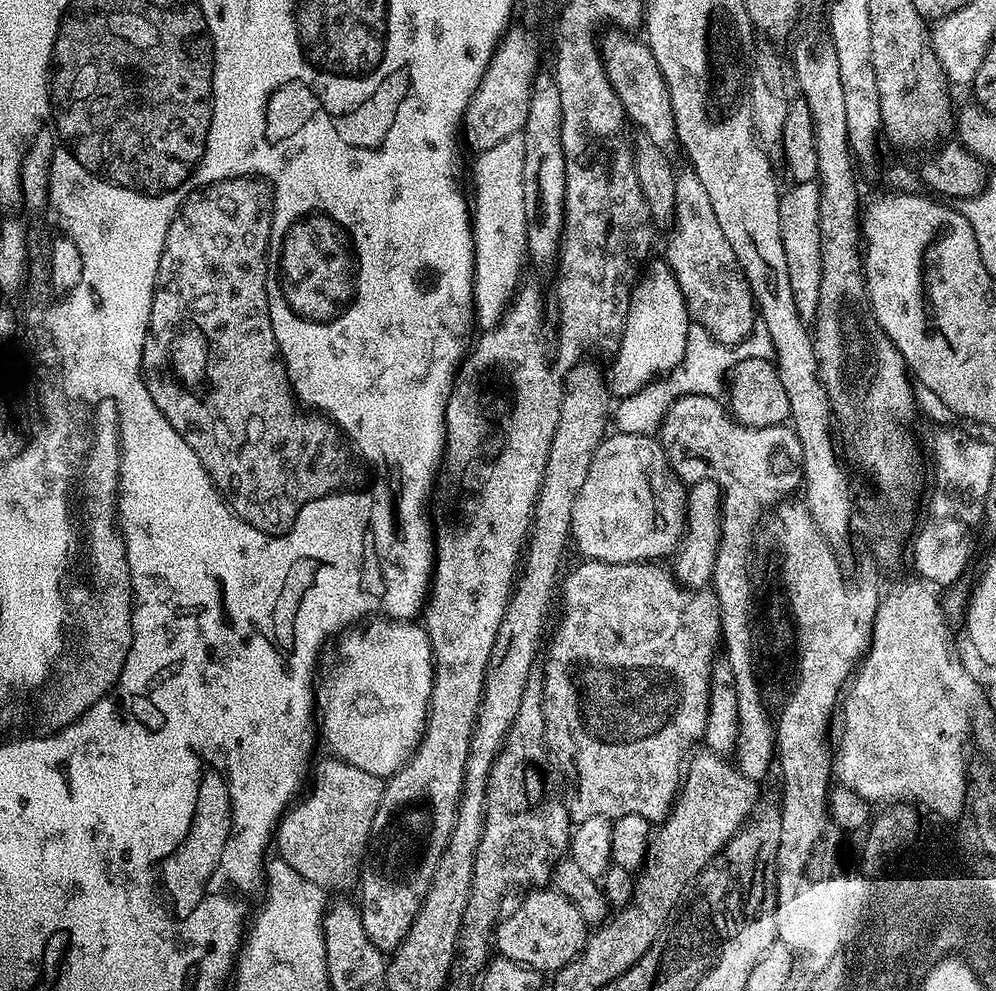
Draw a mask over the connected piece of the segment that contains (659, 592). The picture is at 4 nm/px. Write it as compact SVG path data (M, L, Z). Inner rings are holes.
M585 559L568 577L563 577L558 596L564 599L564 613L560 616L560 629L548 644L548 657L544 660L544 742L548 745L551 759L559 775L572 789L567 789L568 814L573 821L605 816L607 820L617 820L626 814L642 814L649 822L663 821L672 811L673 804L682 783L682 761L684 752L693 751L692 743L699 741L706 730L706 710L708 709L708 676L712 672L712 662L716 646L721 639L722 613L716 601L715 591L685 588L671 571L668 572L656 562L638 564L607 564L601 560Z

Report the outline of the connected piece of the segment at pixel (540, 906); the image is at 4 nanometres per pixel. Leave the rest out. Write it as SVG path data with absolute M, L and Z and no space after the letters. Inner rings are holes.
M532 890L529 896L509 914L497 923L494 929L494 948L501 957L512 960L516 964L535 968L543 974L554 974L562 966L576 959L584 948L590 935L589 925L585 924L582 914L567 900L564 895L555 890Z

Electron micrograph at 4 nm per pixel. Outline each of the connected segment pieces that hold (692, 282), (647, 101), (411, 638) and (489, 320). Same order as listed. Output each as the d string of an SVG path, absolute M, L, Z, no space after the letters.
M685 170L684 173L680 172L677 175L674 198L676 199L676 214L671 222L672 237L668 240L666 263L676 276L676 282L684 295L689 317L722 343L736 346L736 343L743 336L750 335L752 327L755 324L757 327L758 324L758 309L756 301L752 298L748 280L734 258L734 250L730 250L730 242L726 242L726 234L722 234L722 226L718 226L718 217L714 215L710 197L706 195L702 182L698 182L695 172Z
M608 30L599 37L600 58L604 61L604 73L610 78L618 102L622 102L624 115L629 121L637 124L639 131L654 146L668 150L671 144L677 143L674 110L670 102L670 92L662 78L662 72L654 54L643 39L635 40L635 35L624 30Z
M372 618L364 626L364 629L360 629L360 626L352 626L339 633L334 640L336 648L329 647L319 661L318 675L314 680L314 704L318 709L318 732L319 735L321 732L328 739L333 757L345 760L347 764L358 766L358 770L366 770L366 774L387 778L393 776L403 764L408 763L408 759L416 752L416 747L420 745L420 739L424 737L424 727L428 721L428 703L432 697L432 647L428 641L428 631L416 622Z
M521 132L502 138L489 150L479 153L472 172L472 193L470 211L472 214L472 247L475 250L475 266L473 268L472 293L475 302L477 325L484 330L493 328L503 316L505 308L519 287L522 266L527 257L527 216L524 210L524 162L525 146Z

